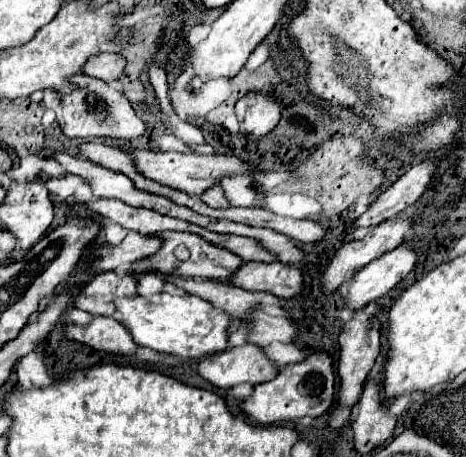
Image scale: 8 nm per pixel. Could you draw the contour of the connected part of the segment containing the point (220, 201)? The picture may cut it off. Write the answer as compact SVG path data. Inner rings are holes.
M220 187L206 189L206 193L202 193L202 195L200 195L200 199L204 199L204 203L208 203L210 207L228 207L228 201L224 199L224 195L222 195L222 189L220 189Z

